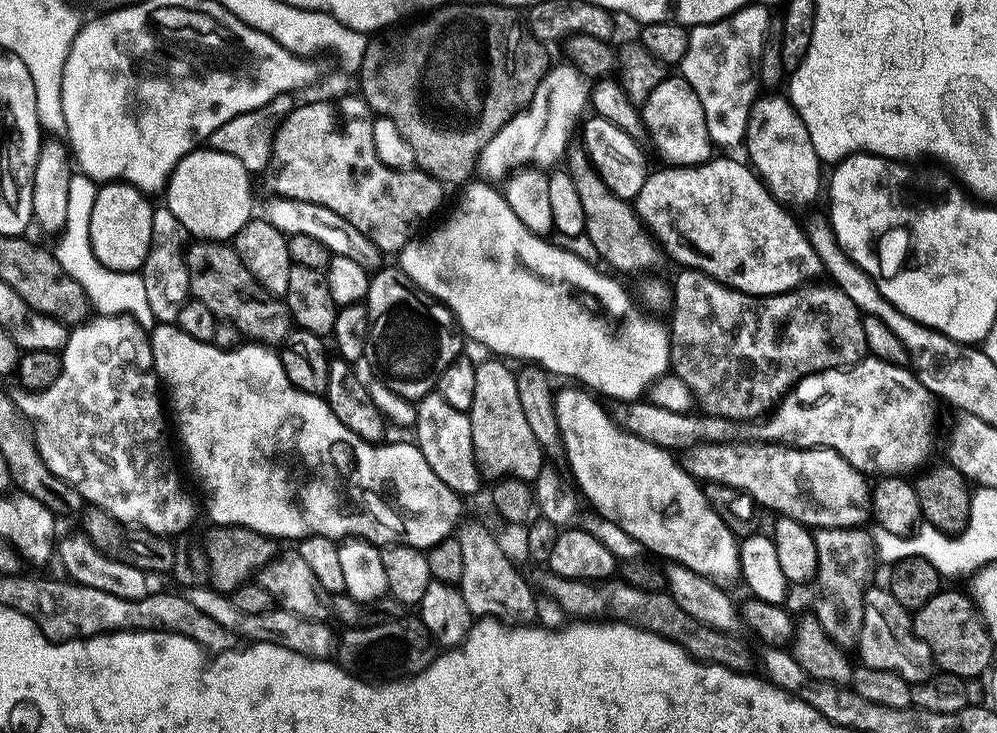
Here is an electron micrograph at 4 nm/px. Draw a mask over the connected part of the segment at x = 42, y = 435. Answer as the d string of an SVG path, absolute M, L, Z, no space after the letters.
M97 315L73 327L68 333L57 380L44 391L21 396L18 407L31 421L32 434L46 466L78 490L91 507L109 512L126 526L144 528L159 536L172 538L189 531L192 504L180 485L180 476L164 441L166 408L152 367L152 346L139 324L127 316Z

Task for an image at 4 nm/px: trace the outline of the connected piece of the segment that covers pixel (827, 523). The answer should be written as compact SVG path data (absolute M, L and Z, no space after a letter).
M733 442L731 444L699 444L690 450L692 464L690 471L697 481L707 482L710 484L726 484L731 488L737 488L740 492L750 494L756 499L757 505L773 508L773 513L789 516L798 522L802 522L806 527L813 530L822 528L850 528L861 523L864 512L866 516L866 507L870 502L870 484L864 481L865 473L857 468L852 467L847 460L844 460L837 452L829 448L793 448L791 444L770 444L767 442Z

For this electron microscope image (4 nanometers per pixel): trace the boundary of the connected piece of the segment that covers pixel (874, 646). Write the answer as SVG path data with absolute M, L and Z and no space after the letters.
M869 586L864 592L864 617L858 645L859 663L866 668L898 674L909 684L921 684L932 679L934 661L930 646L922 642L909 609L903 608L887 587Z

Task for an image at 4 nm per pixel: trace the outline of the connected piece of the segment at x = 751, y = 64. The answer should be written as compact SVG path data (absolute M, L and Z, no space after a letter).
M753 2L750 6L738 9L734 14L723 16L718 22L695 25L688 33L686 54L680 59L678 72L686 82L690 82L694 94L698 94L698 102L702 102L702 110L706 113L706 130L717 149L739 149L743 145L748 115L752 104L758 99L758 84L753 77L757 75L764 39L767 38L768 28L772 23L774 16L771 16L760 2Z

